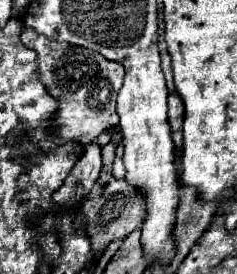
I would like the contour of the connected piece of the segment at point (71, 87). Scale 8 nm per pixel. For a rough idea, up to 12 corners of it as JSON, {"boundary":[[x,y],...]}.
{"boundary":[[21,33],[59,103],[59,145],[119,125],[121,63]]}

